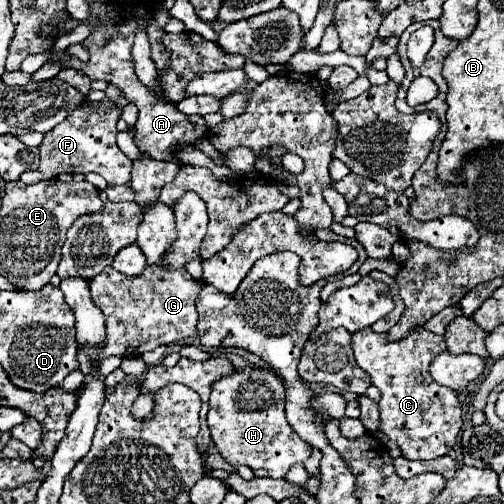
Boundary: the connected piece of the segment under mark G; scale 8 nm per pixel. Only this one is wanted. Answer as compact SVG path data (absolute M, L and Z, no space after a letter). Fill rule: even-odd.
M149 264L143 274L127 278L125 274L119 274L115 268L107 266L103 274L97 274L89 282L89 290L91 300L101 308L107 324L107 338L99 350L91 350L91 346L81 348L91 360L105 360L109 356L141 356L143 352L149 352L161 344L173 344L195 334L195 298L201 284L185 268L167 270L159 268L157 264Z

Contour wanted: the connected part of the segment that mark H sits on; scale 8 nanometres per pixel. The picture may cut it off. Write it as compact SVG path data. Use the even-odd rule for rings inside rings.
M243 368L213 384L207 424L211 438L231 466L249 466L255 476L285 478L291 466L311 456L311 446L291 430L285 418L283 382L267 368Z

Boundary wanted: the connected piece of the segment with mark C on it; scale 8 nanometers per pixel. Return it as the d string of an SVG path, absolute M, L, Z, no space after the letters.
M417 326L405 338L389 340L387 334L377 334L371 328L367 328L353 334L353 352L355 352L357 364L371 376L371 384L377 386L381 392L379 432L383 432L389 440L393 440L401 448L403 458L433 460L433 458L445 456L455 446L457 434L463 426L463 416L461 416L461 404L457 400L457 394L451 388L439 386L429 374L429 364L433 362L433 358L445 352L443 336L431 334L429 330Z

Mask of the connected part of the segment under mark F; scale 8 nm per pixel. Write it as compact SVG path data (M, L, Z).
M107 98L101 102L85 100L65 122L57 124L49 134L45 134L39 150L41 164L35 172L21 174L25 184L35 184L45 178L53 178L59 174L101 174L107 184L127 184L131 180L131 160L121 152L116 142L117 118L121 110L113 106Z

